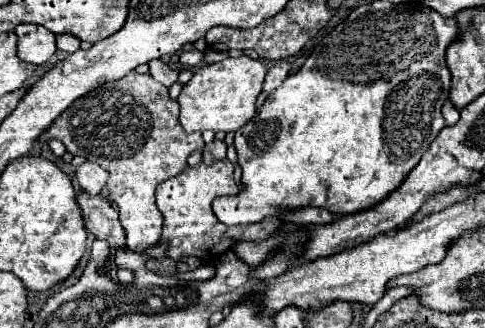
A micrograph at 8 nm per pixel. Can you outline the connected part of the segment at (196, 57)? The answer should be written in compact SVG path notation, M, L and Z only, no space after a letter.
M189 50L189 52L181 52L179 62L181 62L183 66L201 66L201 64L203 64L203 58L205 58L205 52Z

